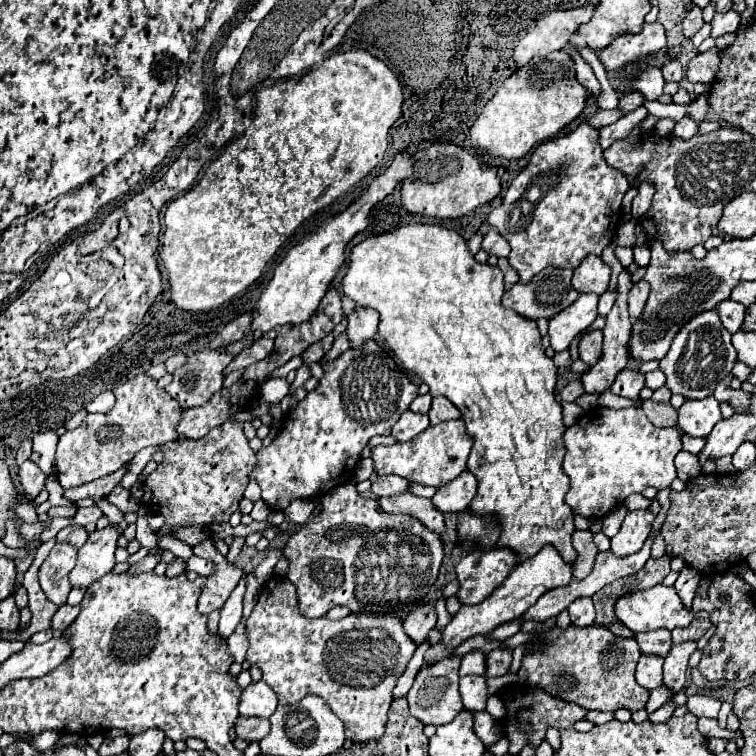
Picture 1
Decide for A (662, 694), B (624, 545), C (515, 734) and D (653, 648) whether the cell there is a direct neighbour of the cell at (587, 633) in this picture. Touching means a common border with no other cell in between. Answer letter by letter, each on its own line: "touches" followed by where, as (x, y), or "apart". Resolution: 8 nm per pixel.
A: touches (647, 699)
B: apart
C: touches (552, 695)
D: touches (638, 645)

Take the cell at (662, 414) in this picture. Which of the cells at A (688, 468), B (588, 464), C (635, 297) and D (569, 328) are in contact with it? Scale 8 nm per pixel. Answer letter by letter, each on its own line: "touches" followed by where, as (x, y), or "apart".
A: apart
B: touches (652, 422)
C: apart
D: apart

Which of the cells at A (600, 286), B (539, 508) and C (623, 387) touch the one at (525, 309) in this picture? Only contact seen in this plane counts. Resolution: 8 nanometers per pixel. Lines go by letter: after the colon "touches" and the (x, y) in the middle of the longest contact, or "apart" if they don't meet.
A: touches (572, 283)
B: touches (514, 310)
C: apart

